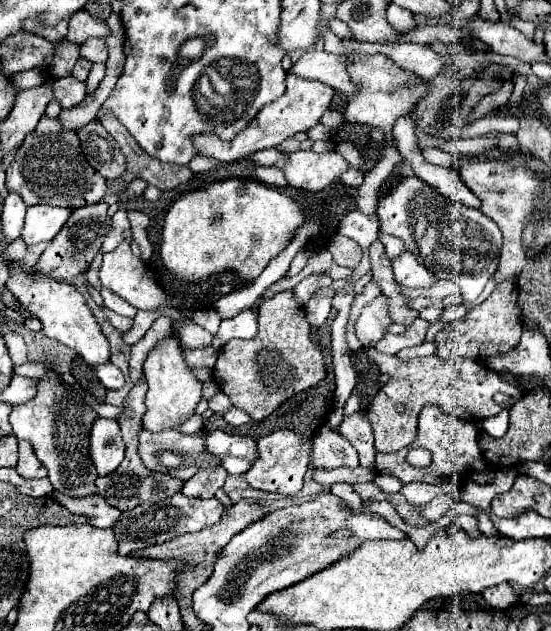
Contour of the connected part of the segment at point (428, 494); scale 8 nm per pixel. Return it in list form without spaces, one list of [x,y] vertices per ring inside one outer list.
[[[452,482],[443,484],[410,483],[401,488],[401,494],[407,498],[407,502],[419,506],[440,494],[453,491],[455,487],[456,485]]]

